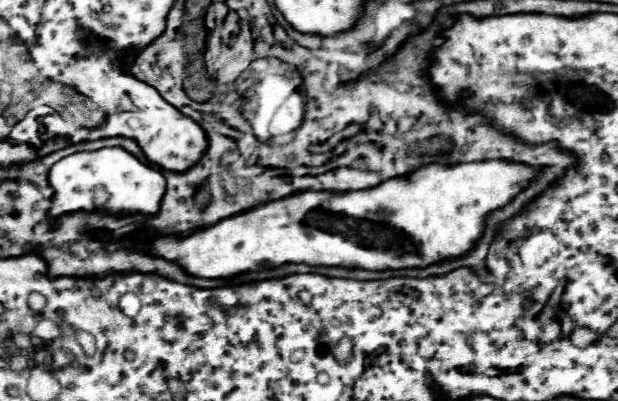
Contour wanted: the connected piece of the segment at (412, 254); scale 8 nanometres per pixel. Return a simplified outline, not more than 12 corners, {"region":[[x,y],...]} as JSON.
{"region":[[428,165],[302,191],[146,251],[230,279],[470,253],[542,173]]}

